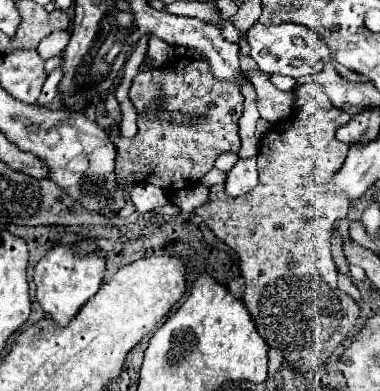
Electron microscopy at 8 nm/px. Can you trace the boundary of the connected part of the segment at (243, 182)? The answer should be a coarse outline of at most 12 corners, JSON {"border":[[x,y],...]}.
{"border":[[257,157],[240,159],[225,182],[229,197],[258,183]]}

